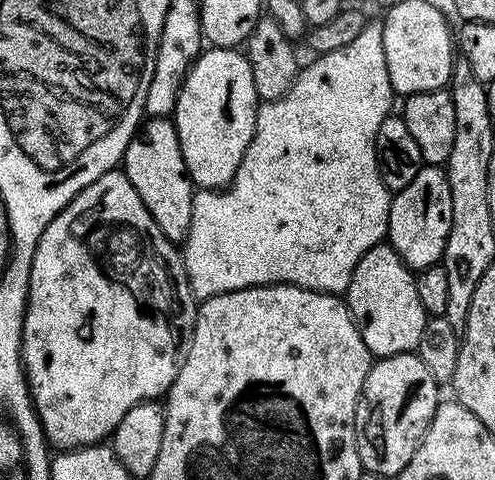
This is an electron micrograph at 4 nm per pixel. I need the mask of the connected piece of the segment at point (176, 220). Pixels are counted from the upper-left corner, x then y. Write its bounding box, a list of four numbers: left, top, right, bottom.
[120,117,196,243]

